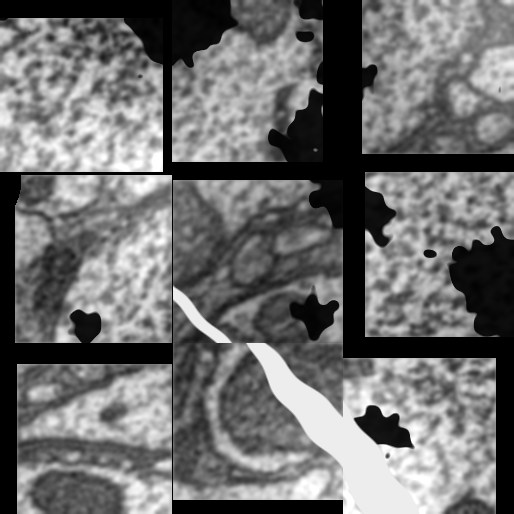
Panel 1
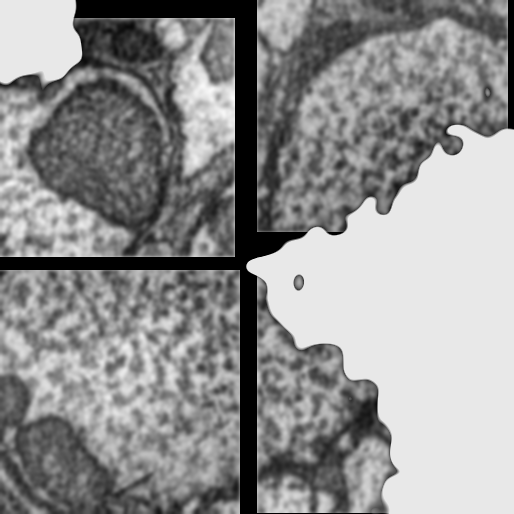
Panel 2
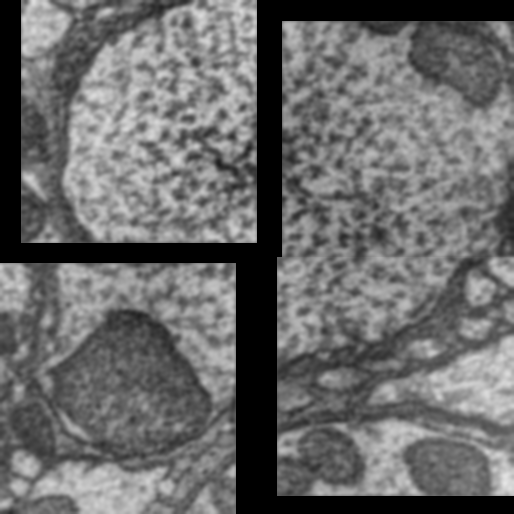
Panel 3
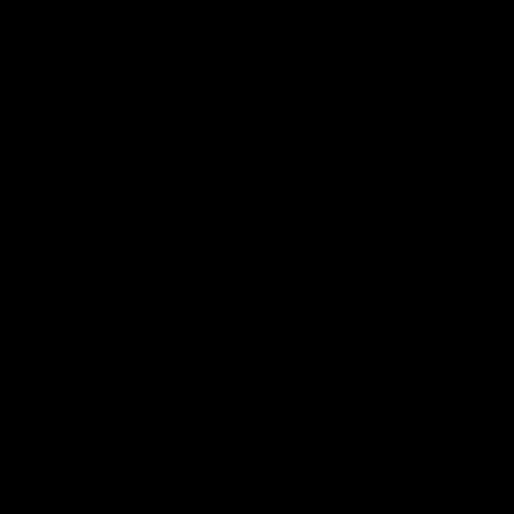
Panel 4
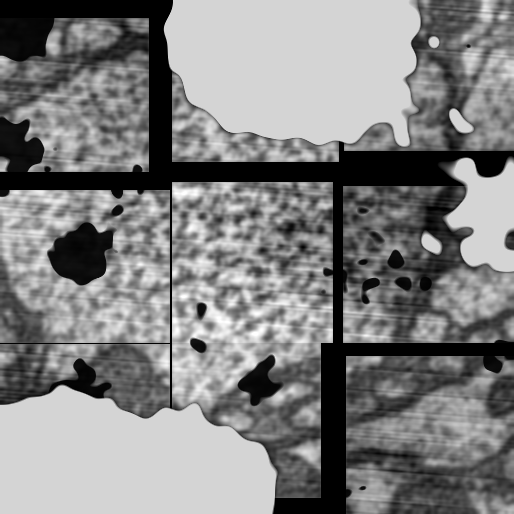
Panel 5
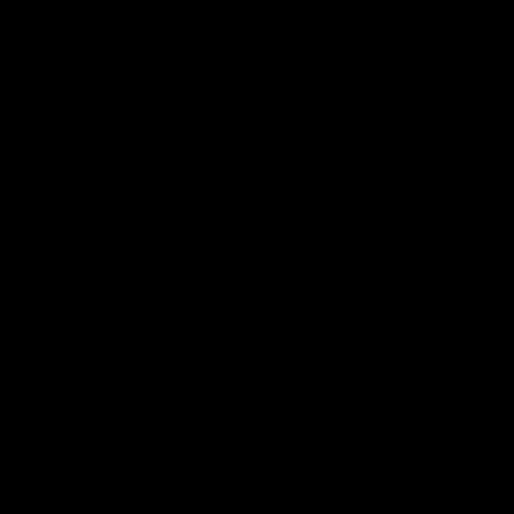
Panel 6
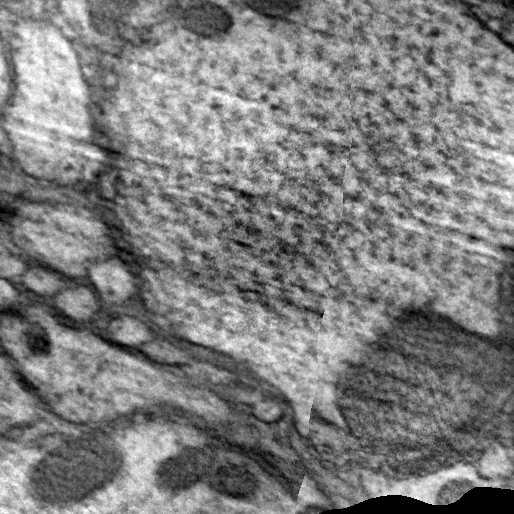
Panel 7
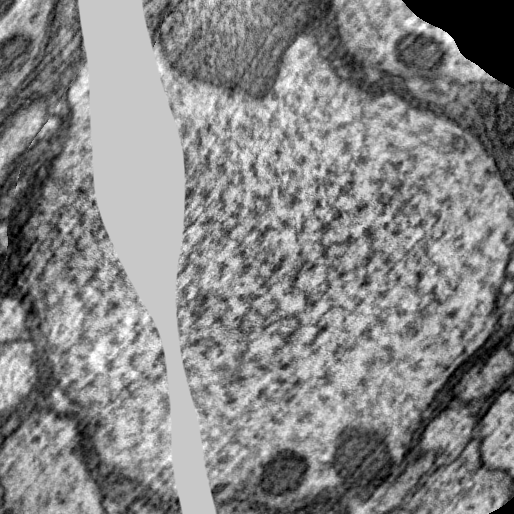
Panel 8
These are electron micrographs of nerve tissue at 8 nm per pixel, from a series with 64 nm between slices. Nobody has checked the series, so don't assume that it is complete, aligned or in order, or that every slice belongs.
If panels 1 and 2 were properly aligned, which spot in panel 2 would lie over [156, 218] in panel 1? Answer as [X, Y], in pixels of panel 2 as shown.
[290, 156]

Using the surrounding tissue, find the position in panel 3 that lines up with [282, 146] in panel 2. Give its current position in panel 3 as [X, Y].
[170, 7]

